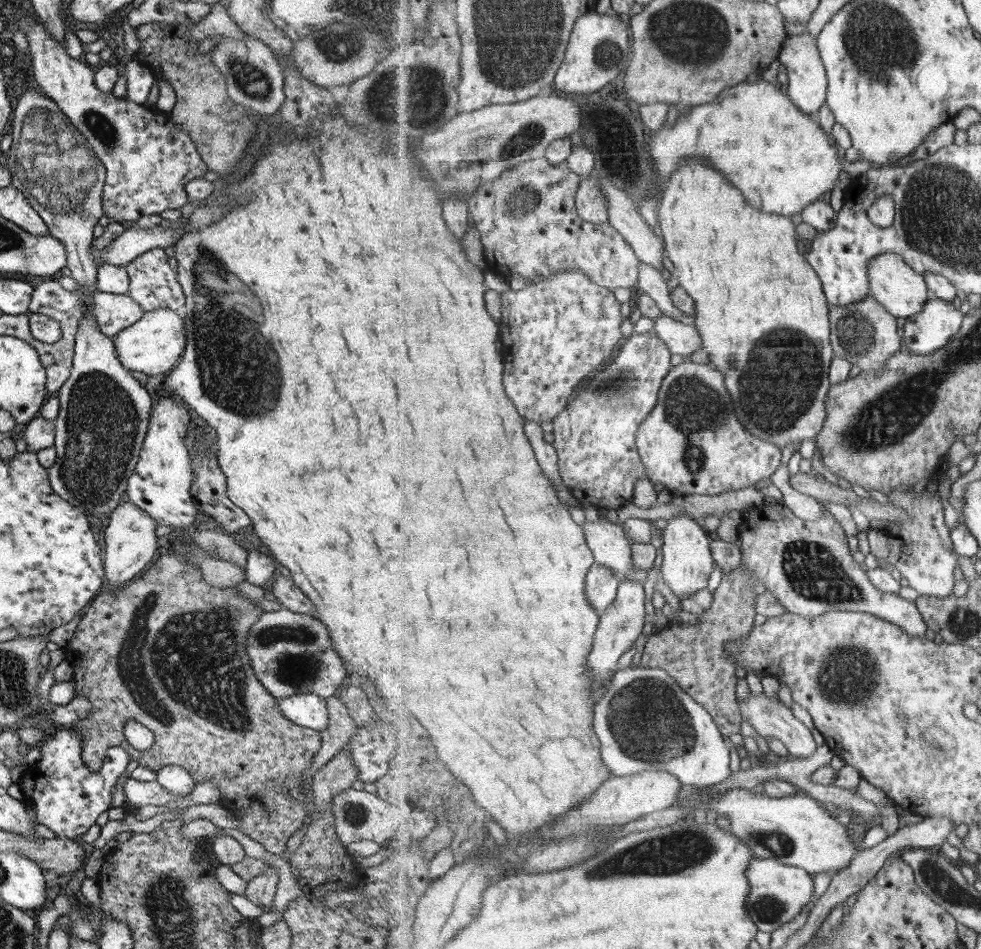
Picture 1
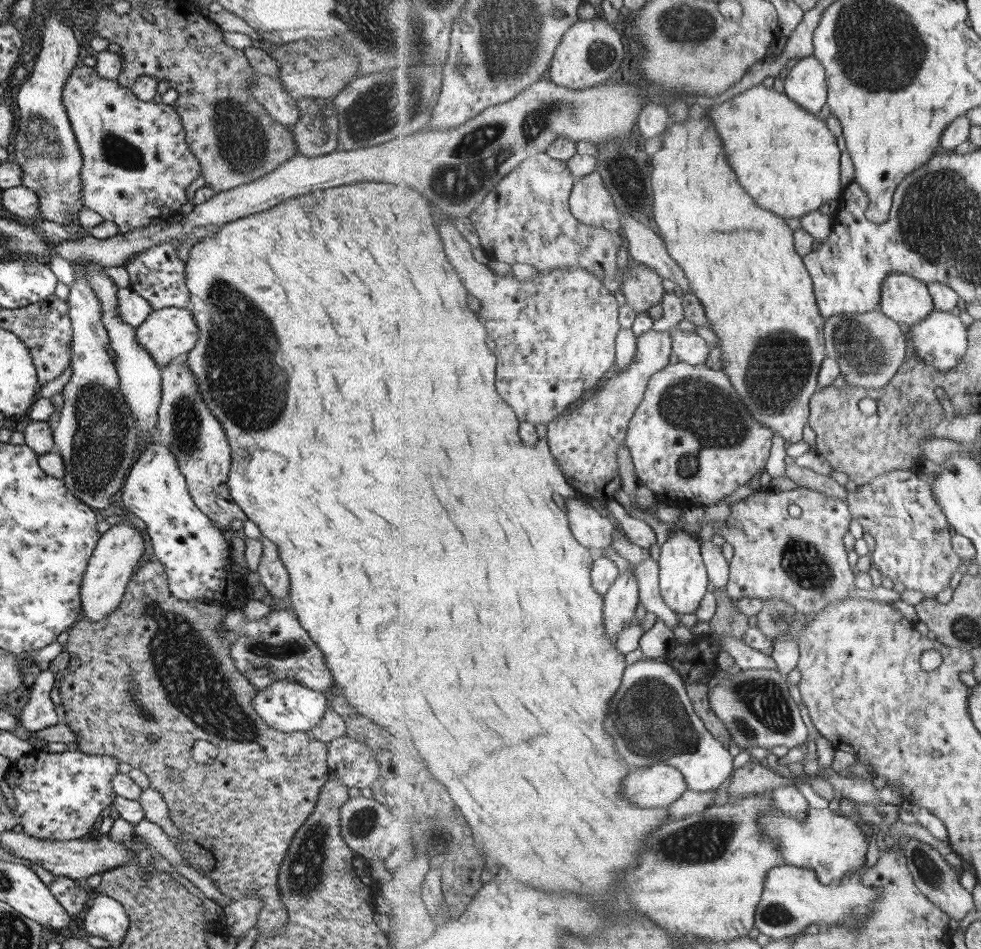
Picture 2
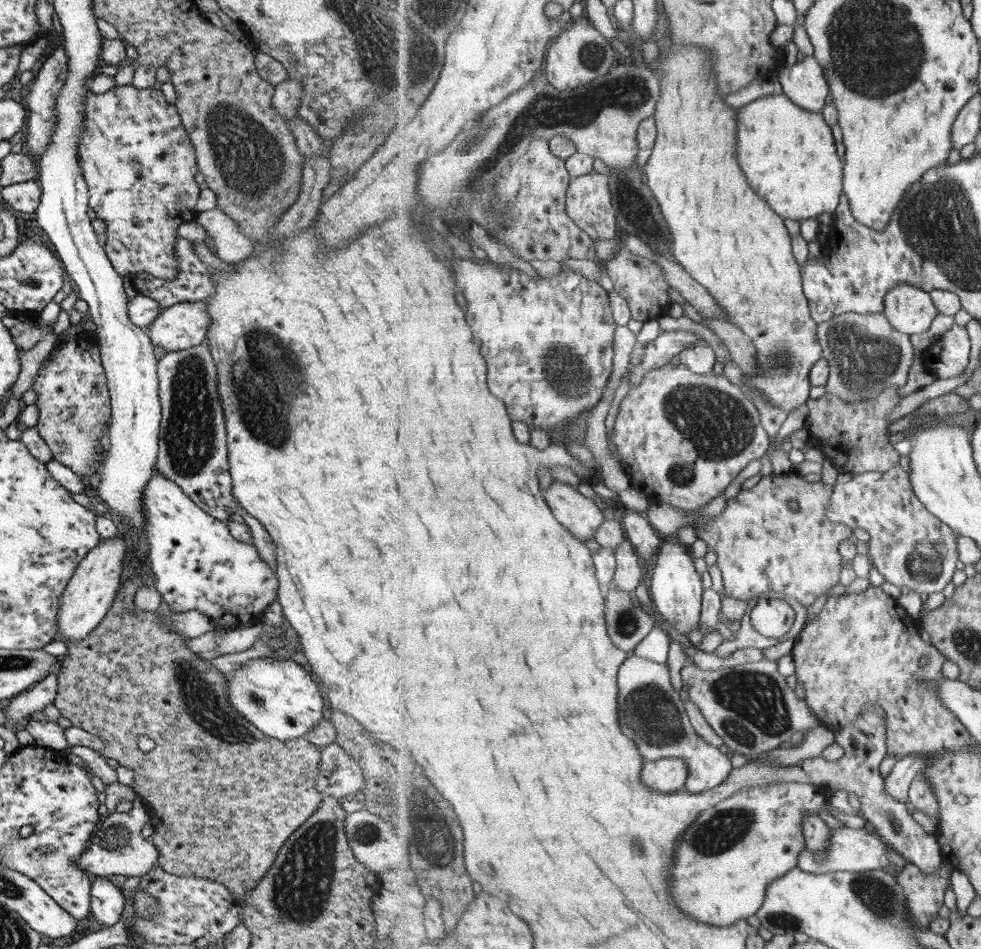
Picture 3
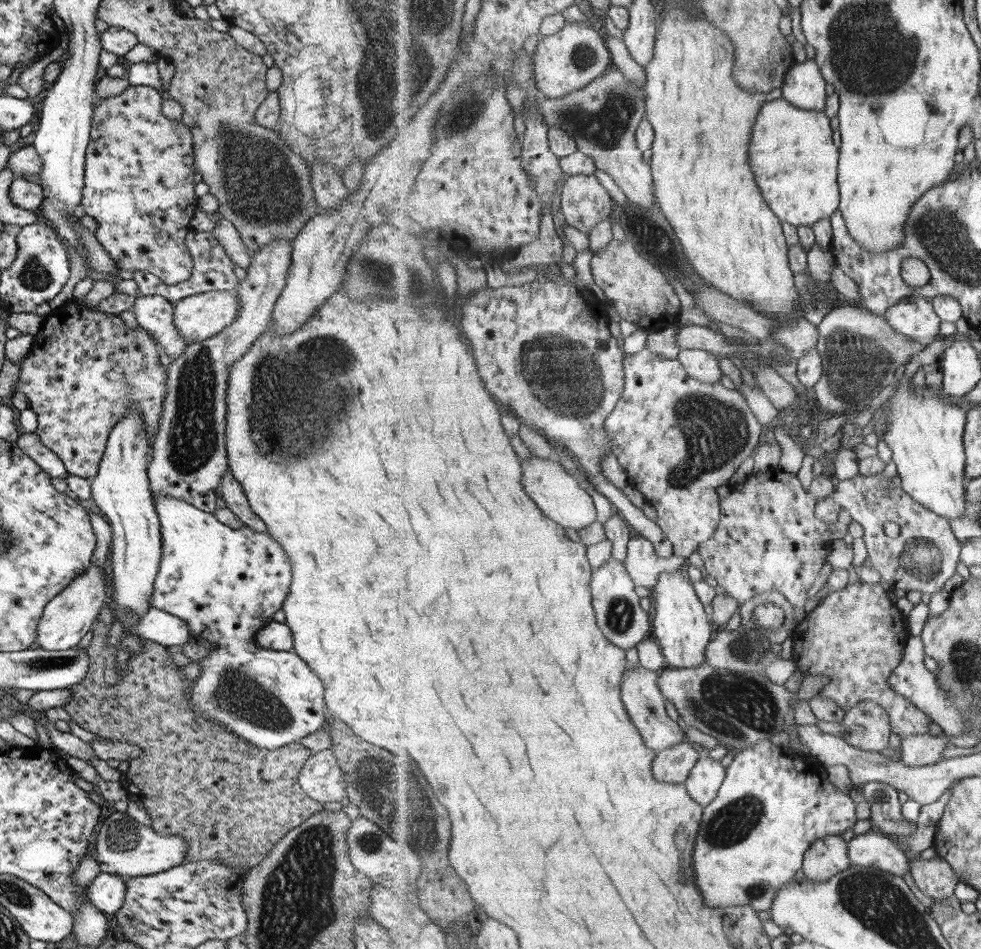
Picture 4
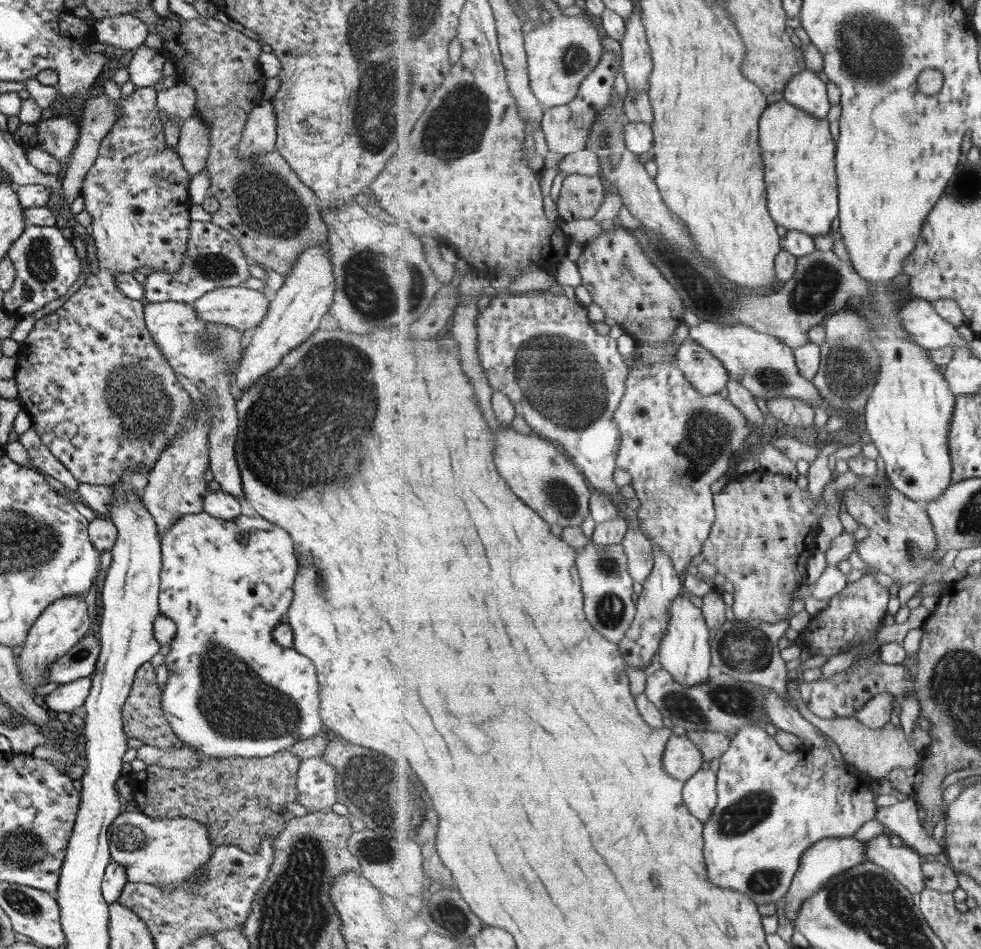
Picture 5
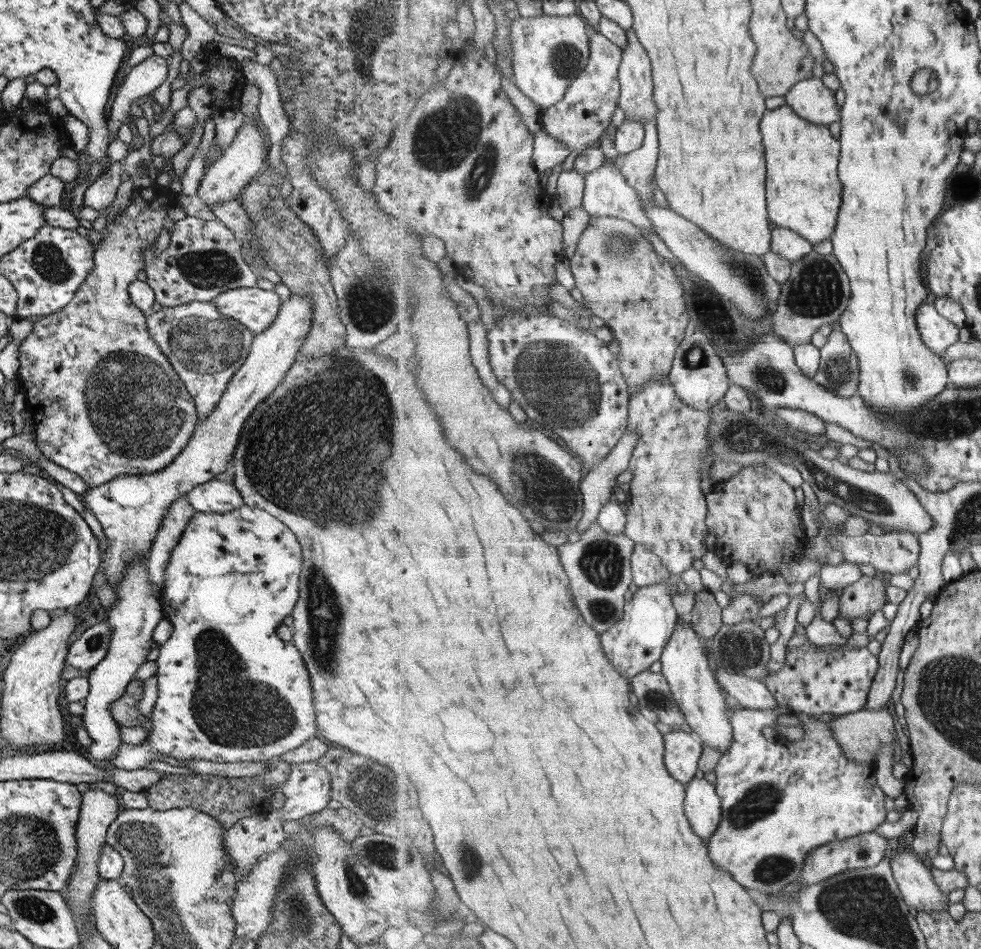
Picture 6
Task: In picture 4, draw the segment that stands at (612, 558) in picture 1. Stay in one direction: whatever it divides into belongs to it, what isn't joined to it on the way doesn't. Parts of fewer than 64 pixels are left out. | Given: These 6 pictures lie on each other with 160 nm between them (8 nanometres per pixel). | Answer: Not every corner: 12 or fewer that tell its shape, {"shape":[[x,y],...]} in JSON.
{"shape":[[558,459],[521,461],[524,487],[549,518],[583,530],[597,520],[585,479]]}

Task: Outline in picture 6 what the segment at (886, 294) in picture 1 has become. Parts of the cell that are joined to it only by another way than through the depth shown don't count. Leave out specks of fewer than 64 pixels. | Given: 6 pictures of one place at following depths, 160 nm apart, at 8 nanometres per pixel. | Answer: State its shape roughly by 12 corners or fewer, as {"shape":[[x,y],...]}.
{"shape":[[933,300],[917,307],[921,340],[939,356],[960,341],[960,327]]}

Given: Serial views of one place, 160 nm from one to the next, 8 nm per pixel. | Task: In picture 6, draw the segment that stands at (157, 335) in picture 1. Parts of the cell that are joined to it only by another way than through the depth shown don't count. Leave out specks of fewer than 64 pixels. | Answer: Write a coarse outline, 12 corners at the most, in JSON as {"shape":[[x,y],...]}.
{"shape":[[256,286],[221,292],[217,312],[253,334],[275,320],[280,302]]}

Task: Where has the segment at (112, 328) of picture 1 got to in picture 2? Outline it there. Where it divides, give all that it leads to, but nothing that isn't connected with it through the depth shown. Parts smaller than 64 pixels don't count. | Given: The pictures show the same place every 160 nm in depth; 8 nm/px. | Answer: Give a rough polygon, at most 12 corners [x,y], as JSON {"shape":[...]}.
{"shape":[[128,287],[116,290],[116,315],[139,327],[149,303]]}

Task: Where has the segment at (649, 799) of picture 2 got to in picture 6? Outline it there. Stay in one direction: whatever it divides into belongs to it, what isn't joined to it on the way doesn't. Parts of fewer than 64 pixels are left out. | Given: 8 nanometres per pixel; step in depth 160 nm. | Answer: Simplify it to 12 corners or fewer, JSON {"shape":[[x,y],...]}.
{"shape":[[674,729],[664,736],[665,764],[687,783],[699,772],[704,744]]}

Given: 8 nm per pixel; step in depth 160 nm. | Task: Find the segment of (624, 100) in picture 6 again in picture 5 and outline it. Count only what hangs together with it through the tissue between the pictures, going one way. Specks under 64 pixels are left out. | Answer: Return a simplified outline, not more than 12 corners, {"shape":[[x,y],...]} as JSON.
{"shape":[[641,9],[620,42],[629,89],[649,92],[654,60]]}

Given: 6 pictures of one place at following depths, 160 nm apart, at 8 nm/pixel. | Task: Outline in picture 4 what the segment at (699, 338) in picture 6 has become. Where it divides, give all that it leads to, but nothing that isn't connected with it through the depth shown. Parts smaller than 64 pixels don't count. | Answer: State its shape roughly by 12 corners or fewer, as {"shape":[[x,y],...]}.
{"shape":[[682,349],[678,359],[689,376],[717,382],[720,359],[708,350]]}

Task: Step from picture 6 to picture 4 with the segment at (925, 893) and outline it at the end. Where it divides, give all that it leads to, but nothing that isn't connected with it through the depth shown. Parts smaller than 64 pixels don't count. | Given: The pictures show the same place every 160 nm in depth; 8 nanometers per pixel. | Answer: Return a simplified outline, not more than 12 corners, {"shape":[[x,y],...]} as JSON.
{"shape":[[873,829],[848,845],[855,866],[901,876],[913,855]]}

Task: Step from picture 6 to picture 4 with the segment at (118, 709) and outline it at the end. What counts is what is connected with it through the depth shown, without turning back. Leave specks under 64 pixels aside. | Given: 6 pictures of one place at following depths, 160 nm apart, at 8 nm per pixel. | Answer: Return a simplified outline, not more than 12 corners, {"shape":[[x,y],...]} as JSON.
{"shape":[[113,612],[62,706],[136,745],[122,775],[184,862],[261,862],[322,804],[301,744],[259,750],[189,708],[162,644],[115,674]]}

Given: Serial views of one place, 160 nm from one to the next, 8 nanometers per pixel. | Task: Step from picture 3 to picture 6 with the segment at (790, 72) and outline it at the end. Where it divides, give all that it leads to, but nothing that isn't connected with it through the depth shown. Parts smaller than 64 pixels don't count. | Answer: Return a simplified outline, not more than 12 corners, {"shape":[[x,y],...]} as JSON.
{"shape":[[823,79],[797,82],[786,101],[809,122],[841,121]]}

